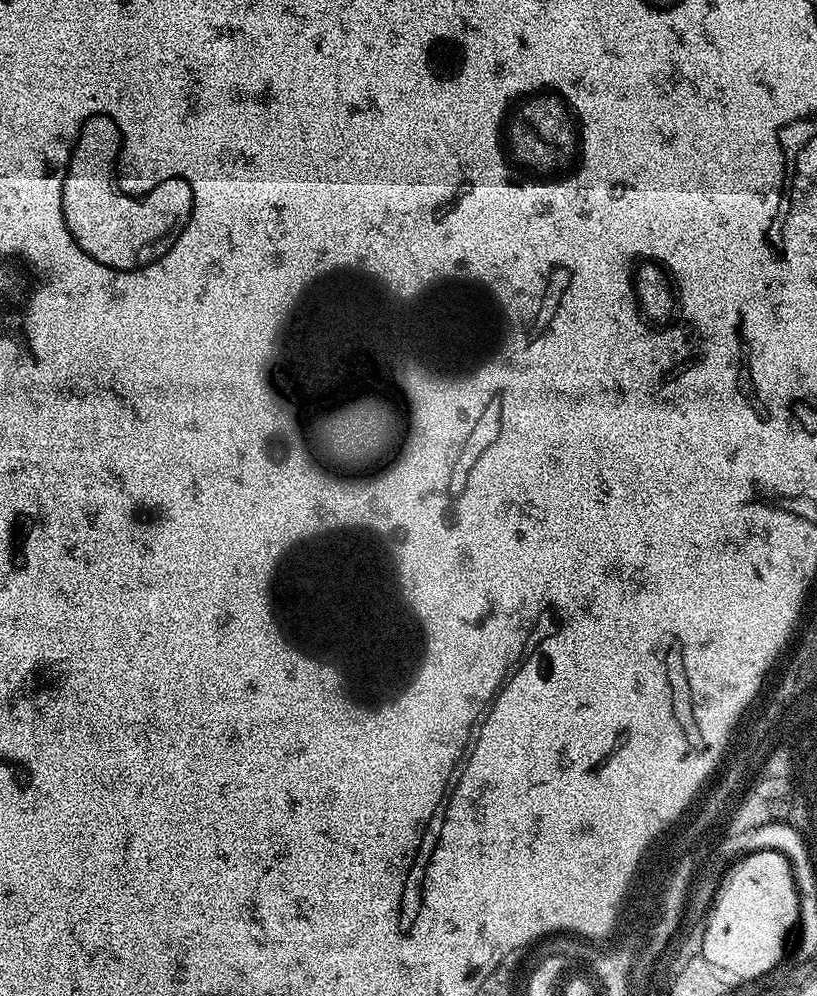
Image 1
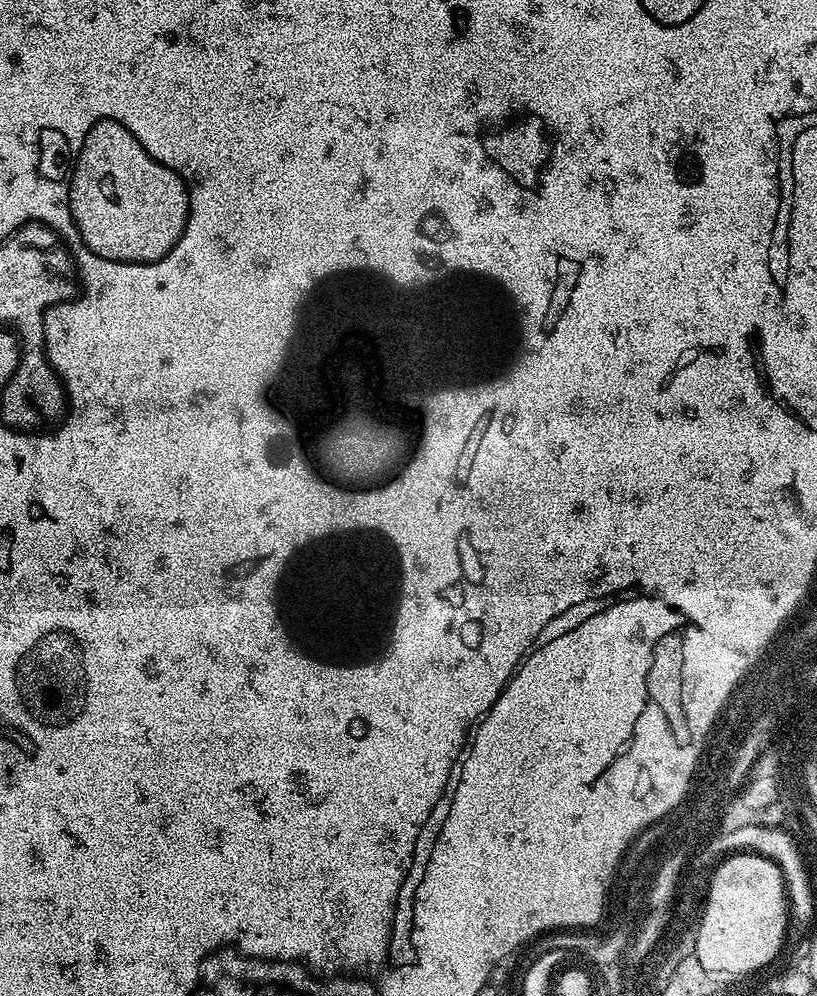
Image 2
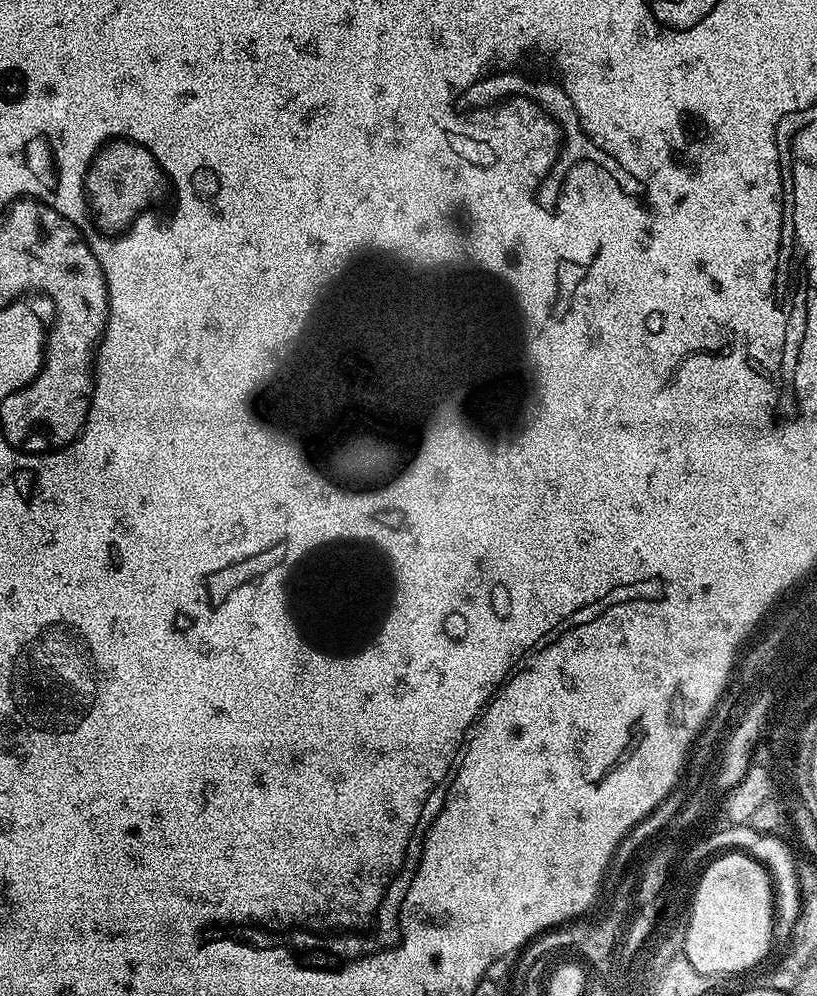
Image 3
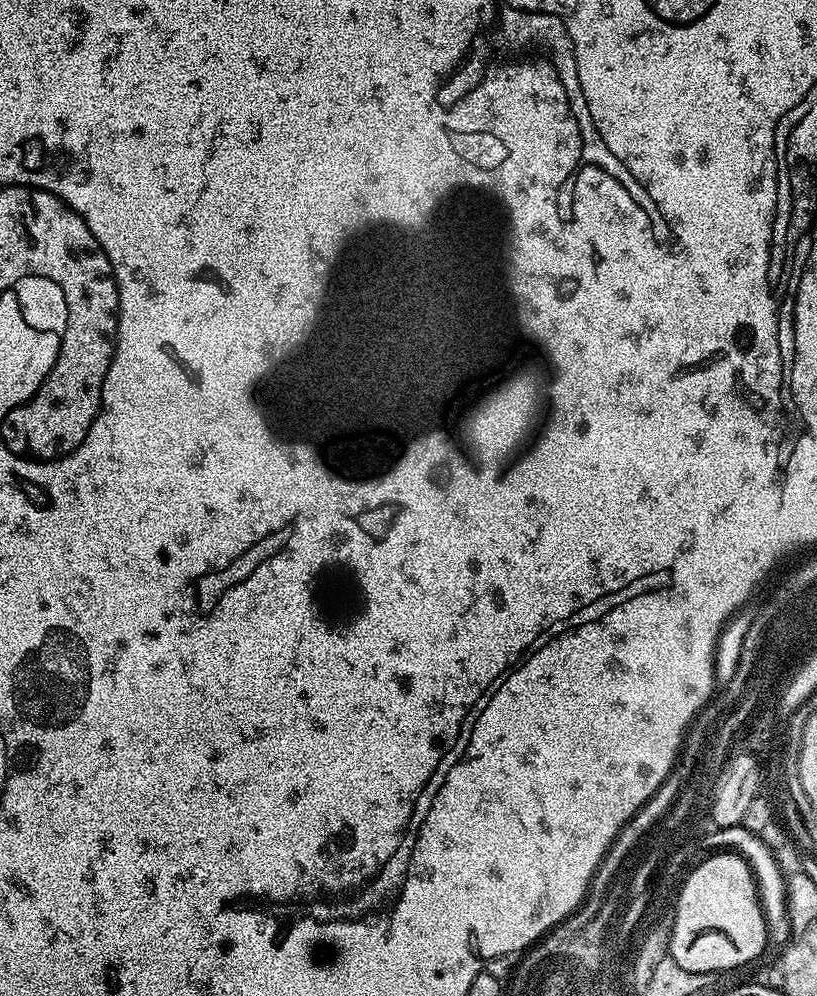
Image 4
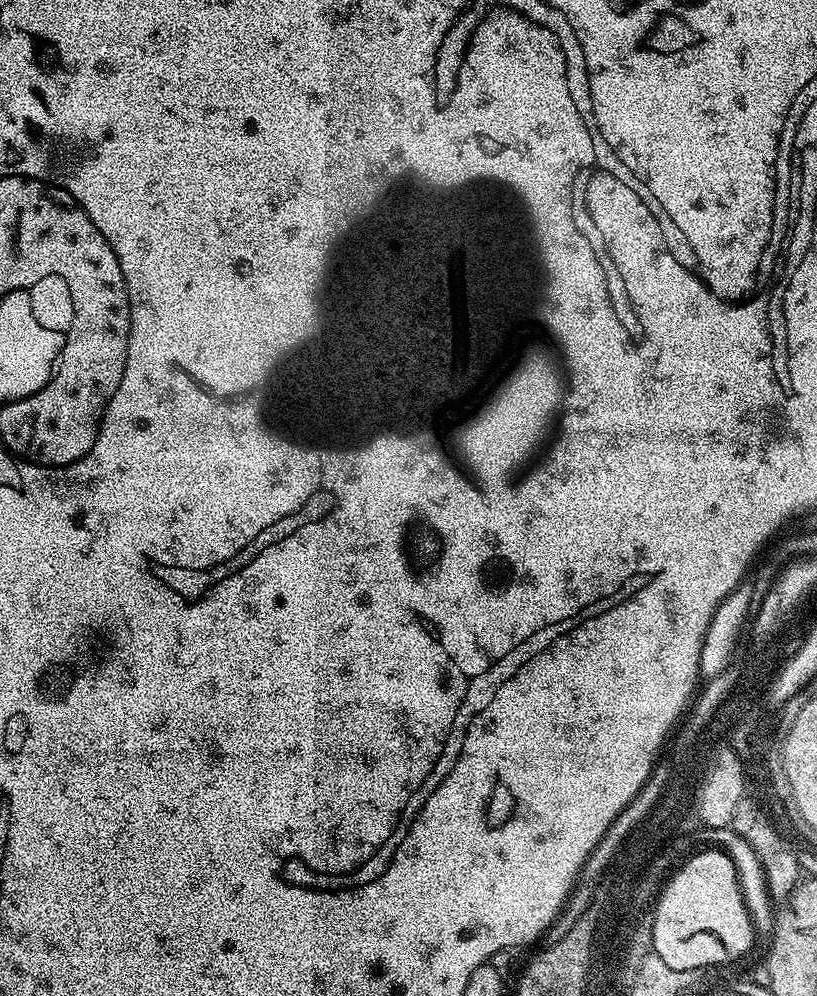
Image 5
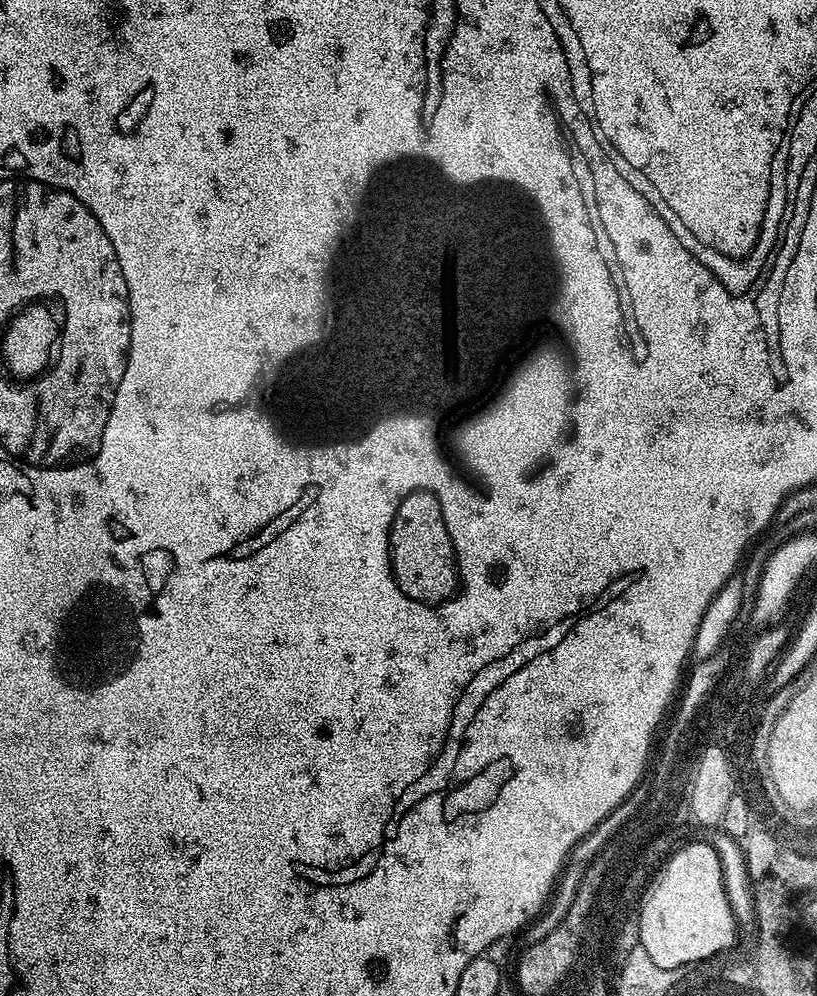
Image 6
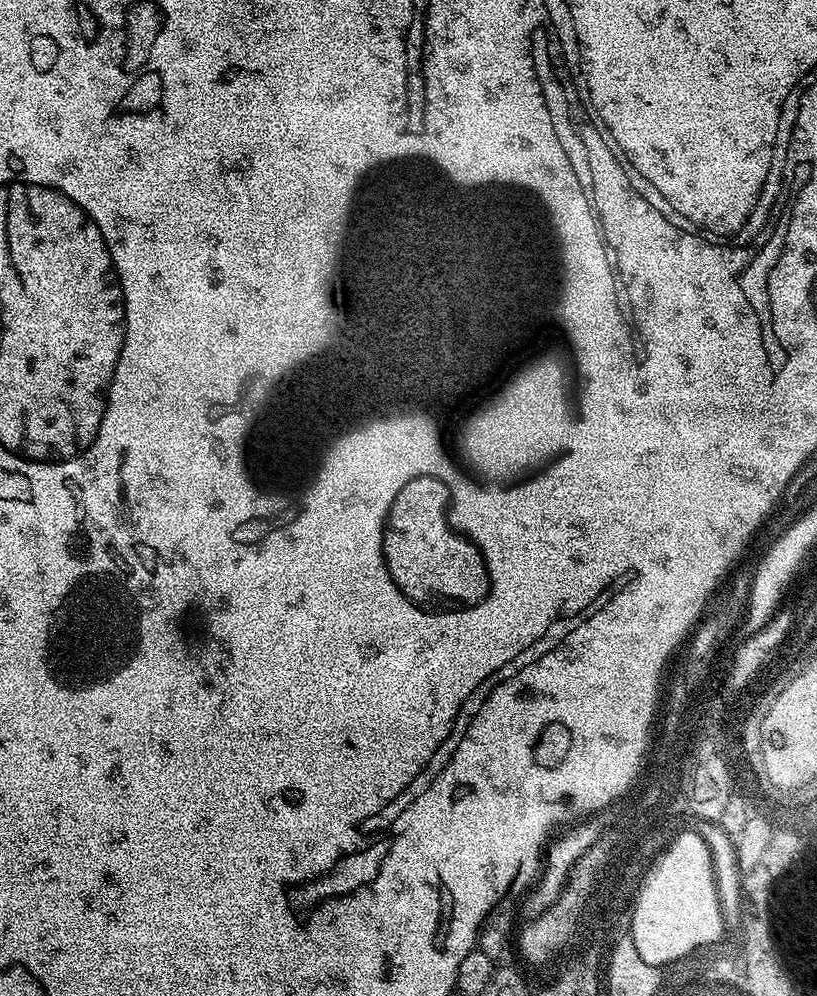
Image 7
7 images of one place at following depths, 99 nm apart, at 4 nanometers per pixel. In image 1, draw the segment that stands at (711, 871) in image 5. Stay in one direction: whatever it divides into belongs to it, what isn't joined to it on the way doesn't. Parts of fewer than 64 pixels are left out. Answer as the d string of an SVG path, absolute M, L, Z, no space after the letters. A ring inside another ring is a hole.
M750 852L743 860L737 860L725 871L720 886L724 893L721 893L716 915L712 917L705 945L708 959L744 975L755 975L763 972L768 965L779 965L784 956L784 943L788 940L788 931L797 927L800 918L796 879L792 877L792 867L788 859L780 852Z

